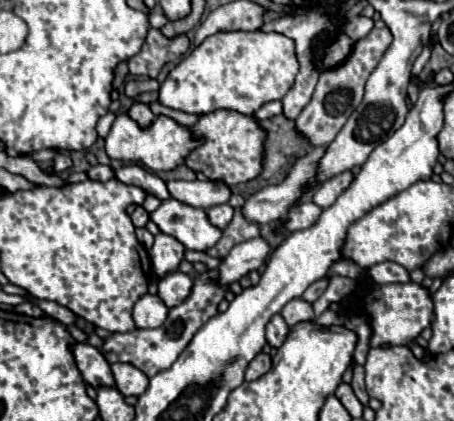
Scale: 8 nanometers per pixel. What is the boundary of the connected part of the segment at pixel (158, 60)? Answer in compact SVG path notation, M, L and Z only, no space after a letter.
M150 30L148 38L142 46L142 50L138 52L138 56L128 60L128 70L132 76L150 76L156 78L160 68L166 62L178 60L186 50L188 50L190 42L186 36L178 36L174 40L168 40L162 36L160 30Z

